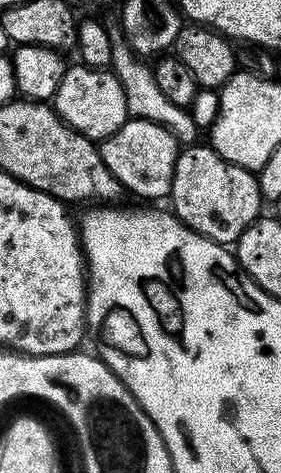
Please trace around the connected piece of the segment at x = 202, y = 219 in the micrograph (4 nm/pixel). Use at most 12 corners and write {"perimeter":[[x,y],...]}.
{"perimeter":[[211,146],[176,159],[171,207],[225,246],[261,219],[257,173]]}

